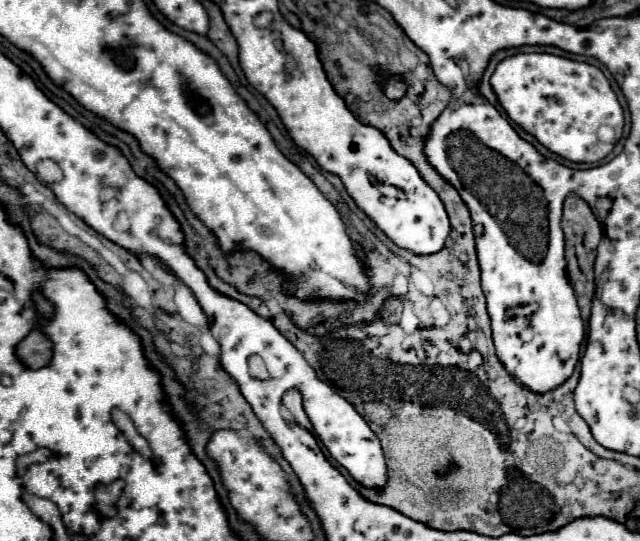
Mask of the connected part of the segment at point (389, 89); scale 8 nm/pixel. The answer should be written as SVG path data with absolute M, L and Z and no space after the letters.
M392 76L392 78L386 82L386 96L388 96L388 98L396 100L396 98L404 96L404 92L406 92L406 84L404 84L400 78Z

